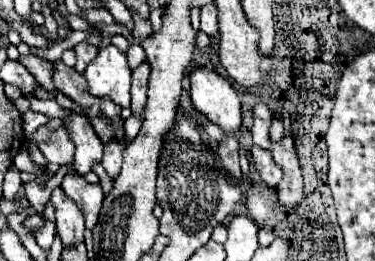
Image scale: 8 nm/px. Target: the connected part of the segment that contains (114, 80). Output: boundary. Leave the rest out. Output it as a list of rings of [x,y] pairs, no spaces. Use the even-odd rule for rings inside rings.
[[[109,44],[99,50],[97,58],[87,64],[83,78],[87,80],[87,92],[95,98],[109,98],[111,102],[127,108],[131,102],[131,70],[125,54]]]

